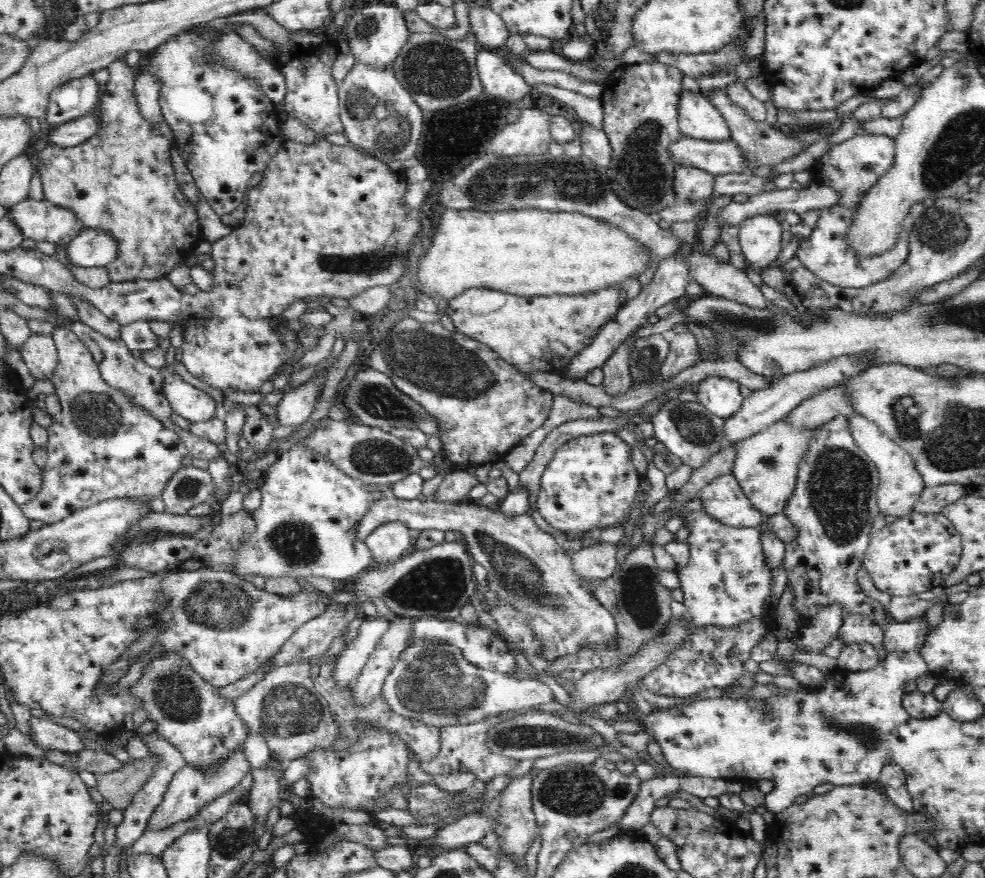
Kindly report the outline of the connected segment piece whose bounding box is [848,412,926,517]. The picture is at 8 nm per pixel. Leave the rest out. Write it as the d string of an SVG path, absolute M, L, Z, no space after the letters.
M856 412L848 417L848 431L856 446L868 455L869 460L872 460L879 471L879 486L876 492L879 512L884 516L903 517L914 511L914 505L926 486L911 454L898 446L879 424Z

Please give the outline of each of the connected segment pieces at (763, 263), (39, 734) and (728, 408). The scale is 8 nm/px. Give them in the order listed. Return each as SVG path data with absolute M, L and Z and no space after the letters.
M773 214L746 219L739 226L739 242L747 268L761 272L777 263L782 251L782 227Z
M31 716L28 721L31 739L40 749L80 752L86 749L82 733L61 726L54 720Z
M708 378L697 384L697 402L711 414L727 419L739 412L744 402L740 386L740 383L728 378Z

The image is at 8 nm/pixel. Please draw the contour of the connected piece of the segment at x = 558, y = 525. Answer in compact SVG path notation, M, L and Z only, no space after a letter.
M601 432L578 436L562 444L543 473L540 492L537 498L537 510L545 521L558 531L567 533L586 533L594 528L614 528L622 522L628 522L632 512L632 502L636 498L642 476L632 463L632 446L614 432Z

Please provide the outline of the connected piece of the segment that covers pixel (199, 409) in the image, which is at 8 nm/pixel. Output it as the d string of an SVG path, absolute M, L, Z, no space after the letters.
M163 367L164 395L172 409L190 422L204 422L216 418L216 402L206 392L184 382L172 367Z

